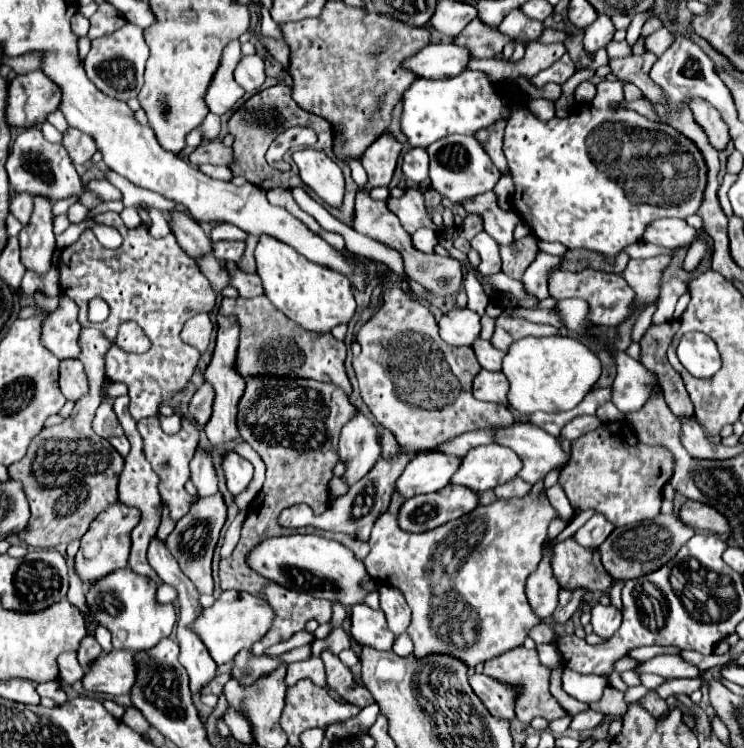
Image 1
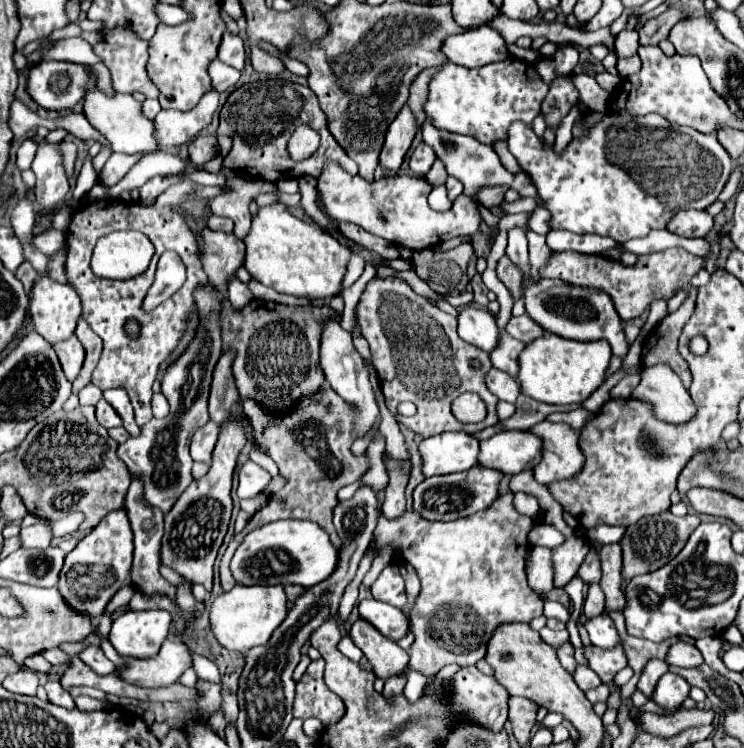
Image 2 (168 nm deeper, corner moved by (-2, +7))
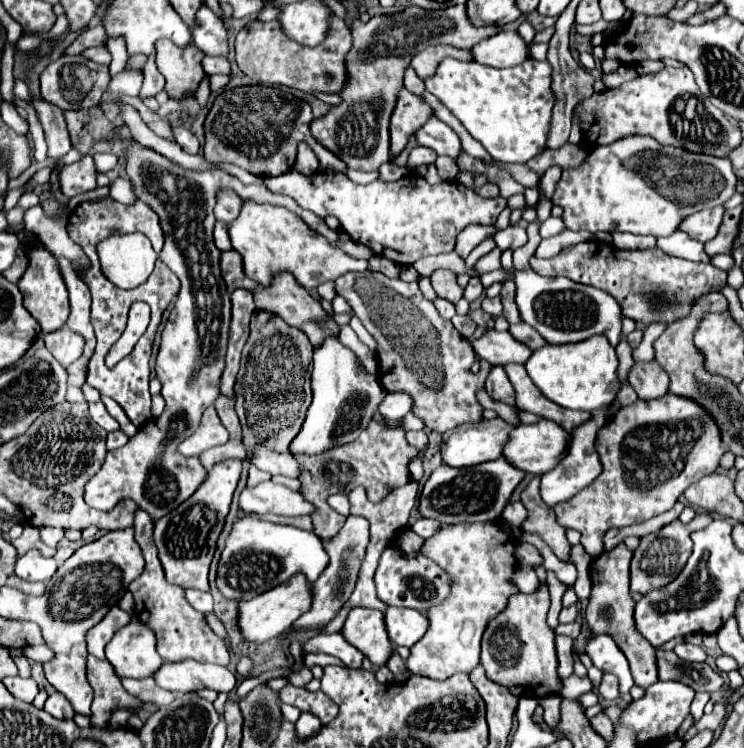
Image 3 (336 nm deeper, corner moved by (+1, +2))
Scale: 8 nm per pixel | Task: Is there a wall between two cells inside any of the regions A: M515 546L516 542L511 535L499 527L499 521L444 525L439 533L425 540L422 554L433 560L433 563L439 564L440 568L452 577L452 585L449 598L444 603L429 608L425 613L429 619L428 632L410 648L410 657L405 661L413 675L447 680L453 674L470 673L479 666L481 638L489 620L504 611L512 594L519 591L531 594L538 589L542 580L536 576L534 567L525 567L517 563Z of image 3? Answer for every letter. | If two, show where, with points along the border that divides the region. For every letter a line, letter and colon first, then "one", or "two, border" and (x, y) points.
A: two, border (518, 564), (510, 576), (510, 581), (518, 591)

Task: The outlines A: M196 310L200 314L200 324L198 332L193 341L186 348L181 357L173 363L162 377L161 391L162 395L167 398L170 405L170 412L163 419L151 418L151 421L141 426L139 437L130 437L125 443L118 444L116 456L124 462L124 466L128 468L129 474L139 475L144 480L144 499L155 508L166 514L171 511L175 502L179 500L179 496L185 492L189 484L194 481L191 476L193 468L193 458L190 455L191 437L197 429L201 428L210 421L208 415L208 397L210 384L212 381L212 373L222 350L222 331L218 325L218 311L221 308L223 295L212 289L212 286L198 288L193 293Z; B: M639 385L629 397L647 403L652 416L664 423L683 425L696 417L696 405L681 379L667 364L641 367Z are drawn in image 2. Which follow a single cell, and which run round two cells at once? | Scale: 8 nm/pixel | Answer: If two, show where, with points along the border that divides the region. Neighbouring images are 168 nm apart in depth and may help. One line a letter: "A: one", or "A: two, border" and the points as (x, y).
A: one
B: one

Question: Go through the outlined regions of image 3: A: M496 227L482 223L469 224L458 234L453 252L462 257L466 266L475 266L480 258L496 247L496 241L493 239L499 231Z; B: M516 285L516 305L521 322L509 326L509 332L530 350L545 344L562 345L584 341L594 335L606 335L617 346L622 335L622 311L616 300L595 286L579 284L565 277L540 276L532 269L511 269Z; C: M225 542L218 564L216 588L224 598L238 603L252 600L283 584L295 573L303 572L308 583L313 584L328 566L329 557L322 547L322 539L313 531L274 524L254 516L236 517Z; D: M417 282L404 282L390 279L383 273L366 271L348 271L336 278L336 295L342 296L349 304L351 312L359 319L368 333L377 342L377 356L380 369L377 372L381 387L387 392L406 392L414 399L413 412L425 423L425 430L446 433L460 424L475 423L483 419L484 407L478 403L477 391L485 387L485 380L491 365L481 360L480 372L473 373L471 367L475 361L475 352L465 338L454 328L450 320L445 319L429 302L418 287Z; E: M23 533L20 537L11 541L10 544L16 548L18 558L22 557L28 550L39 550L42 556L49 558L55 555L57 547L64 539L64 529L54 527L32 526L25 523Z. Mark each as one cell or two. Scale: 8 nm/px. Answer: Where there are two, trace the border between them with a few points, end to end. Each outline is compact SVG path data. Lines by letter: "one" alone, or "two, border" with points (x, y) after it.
A: two, border (492, 239), (487, 237), (481, 241), (463, 259)
B: two, border (521, 321), (531, 325), (547, 343)
C: one
D: one
E: two, border (39, 528), (40, 538), (47, 545), (56, 547)

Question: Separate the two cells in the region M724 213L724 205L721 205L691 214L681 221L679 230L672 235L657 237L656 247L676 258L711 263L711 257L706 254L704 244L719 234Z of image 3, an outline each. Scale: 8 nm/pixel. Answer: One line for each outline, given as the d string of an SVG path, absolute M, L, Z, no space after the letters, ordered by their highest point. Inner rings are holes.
M724 205L701 210L681 221L679 230L686 232L693 240L705 244L719 234L724 213Z
M676 230L668 237L657 237L656 247L676 258L685 258L691 262L711 263L711 257L706 254L704 244L690 238L683 230Z

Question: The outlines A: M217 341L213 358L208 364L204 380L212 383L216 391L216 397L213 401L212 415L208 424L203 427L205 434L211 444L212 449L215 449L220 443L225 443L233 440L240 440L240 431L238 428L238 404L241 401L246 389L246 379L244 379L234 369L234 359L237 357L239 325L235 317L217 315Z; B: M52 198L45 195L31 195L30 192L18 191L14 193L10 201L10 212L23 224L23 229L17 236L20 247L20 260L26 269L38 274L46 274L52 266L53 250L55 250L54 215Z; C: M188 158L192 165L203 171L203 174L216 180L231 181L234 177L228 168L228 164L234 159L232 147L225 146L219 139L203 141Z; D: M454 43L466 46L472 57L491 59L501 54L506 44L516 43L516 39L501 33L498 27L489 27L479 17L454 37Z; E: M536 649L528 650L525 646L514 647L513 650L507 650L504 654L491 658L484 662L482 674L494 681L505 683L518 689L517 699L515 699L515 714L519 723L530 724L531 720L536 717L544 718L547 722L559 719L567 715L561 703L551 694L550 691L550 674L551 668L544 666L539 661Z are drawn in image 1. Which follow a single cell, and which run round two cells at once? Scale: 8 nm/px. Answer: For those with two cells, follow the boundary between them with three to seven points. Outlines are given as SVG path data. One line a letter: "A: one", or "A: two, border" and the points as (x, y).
A: one
B: two, border (33, 195), (32, 211), (24, 225)
C: two, border (197, 166), (203, 163), (227, 166)
D: one
E: one

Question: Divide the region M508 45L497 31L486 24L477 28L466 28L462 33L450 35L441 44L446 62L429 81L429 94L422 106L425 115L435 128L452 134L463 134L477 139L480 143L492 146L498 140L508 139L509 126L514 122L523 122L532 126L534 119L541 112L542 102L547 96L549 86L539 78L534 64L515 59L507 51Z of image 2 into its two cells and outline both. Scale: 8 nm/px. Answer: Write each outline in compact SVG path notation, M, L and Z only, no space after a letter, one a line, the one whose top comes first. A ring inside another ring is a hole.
M484 24L450 35L444 39L440 50L446 61L461 67L476 68L510 58L507 47L501 34Z
M512 56L476 68L457 66L450 61L440 66L428 84L429 94L422 106L426 117L435 128L471 136L487 146L507 140L509 126L514 122L532 126L549 89L539 78L534 64Z

